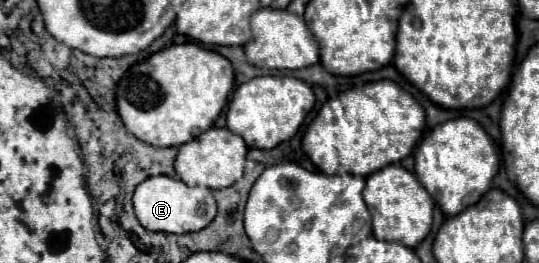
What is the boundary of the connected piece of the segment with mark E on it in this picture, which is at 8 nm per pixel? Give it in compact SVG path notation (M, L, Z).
M157 175L137 185L133 195L133 207L139 223L147 231L163 233L193 233L205 229L217 215L213 191L209 187L189 187L181 179Z

